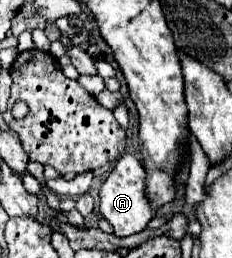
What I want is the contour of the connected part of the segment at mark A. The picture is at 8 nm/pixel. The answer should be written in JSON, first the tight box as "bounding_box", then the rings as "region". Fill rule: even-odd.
{"bounding_box":[100,153,154,237],"region":[[[124,153],[114,165],[114,169],[108,173],[106,181],[102,183],[100,213],[112,223],[116,237],[128,237],[132,233],[140,233],[142,229],[146,229],[148,221],[154,217],[154,211],[148,205],[146,195],[144,195],[144,185],[146,185],[144,181],[146,181],[146,173],[144,173],[142,163],[134,155]]]}

